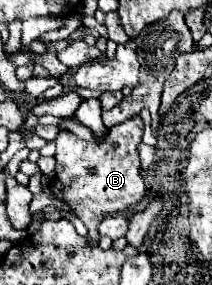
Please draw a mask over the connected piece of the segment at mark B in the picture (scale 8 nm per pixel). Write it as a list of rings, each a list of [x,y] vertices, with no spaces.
[[[139,114],[131,116],[129,120],[113,126],[109,130],[109,136],[105,138],[105,142],[101,144],[91,144],[87,140],[81,140],[77,138],[73,132],[59,132],[59,136],[55,138],[57,142],[57,154],[55,154],[55,160],[57,160],[57,166],[55,166],[55,176],[51,178],[51,192],[59,194],[57,198],[67,204],[69,208],[73,208],[73,212],[83,220],[83,224],[87,226],[89,230],[89,236],[87,236],[87,244],[89,246],[97,246],[99,244],[99,222],[105,218],[105,216],[111,216],[115,212],[123,212],[127,208],[131,208],[133,204],[139,204],[143,200],[143,196],[147,194],[147,186],[141,178],[141,166],[139,166],[139,150],[137,146],[141,144],[141,136],[143,136],[143,120]]]

